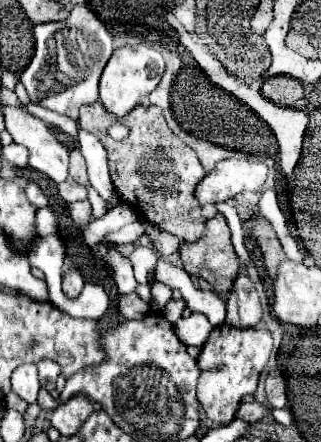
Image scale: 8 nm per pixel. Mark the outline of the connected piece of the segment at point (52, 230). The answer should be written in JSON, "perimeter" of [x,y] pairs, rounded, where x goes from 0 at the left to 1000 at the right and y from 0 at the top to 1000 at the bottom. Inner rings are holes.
{"perimeter":[[[156,471],[112,475],[112,525],[118,525],[118,534],[143,534],[143,529],[174,529],[181,525],[181,502],[174,502],[174,493],[168,493]]]}

